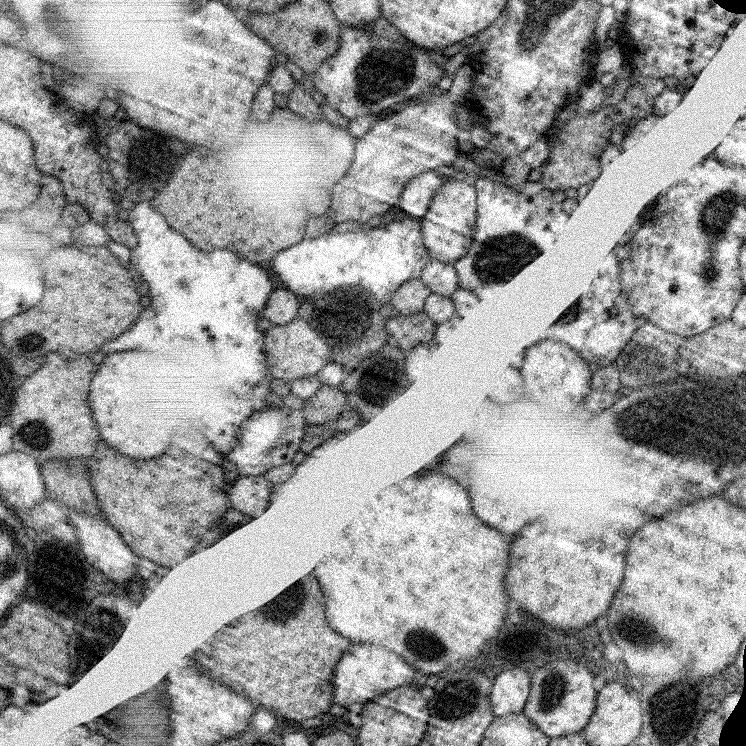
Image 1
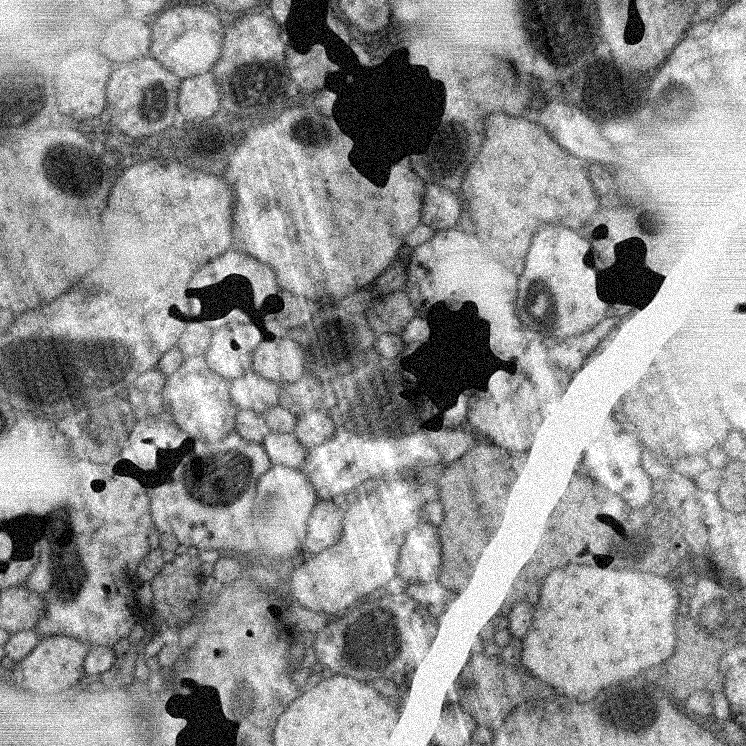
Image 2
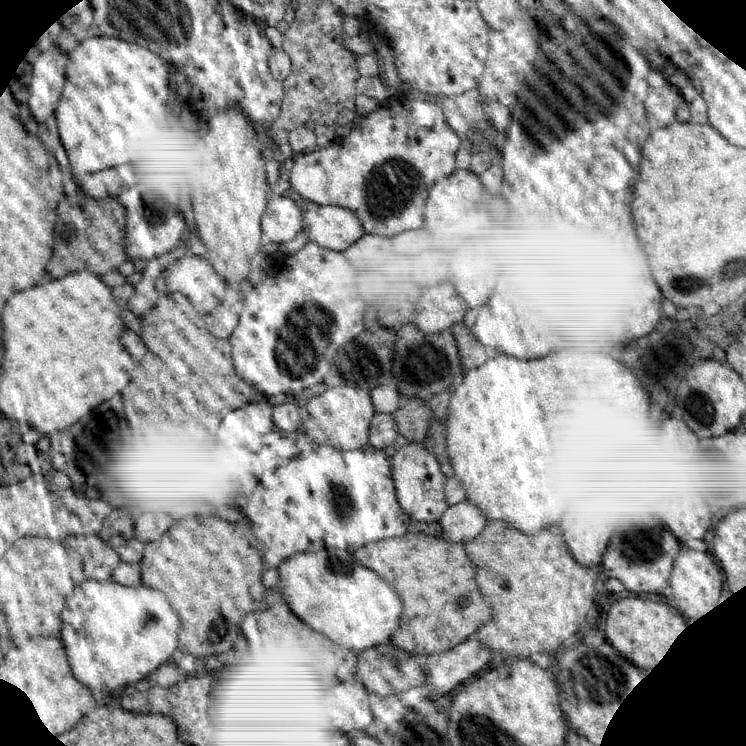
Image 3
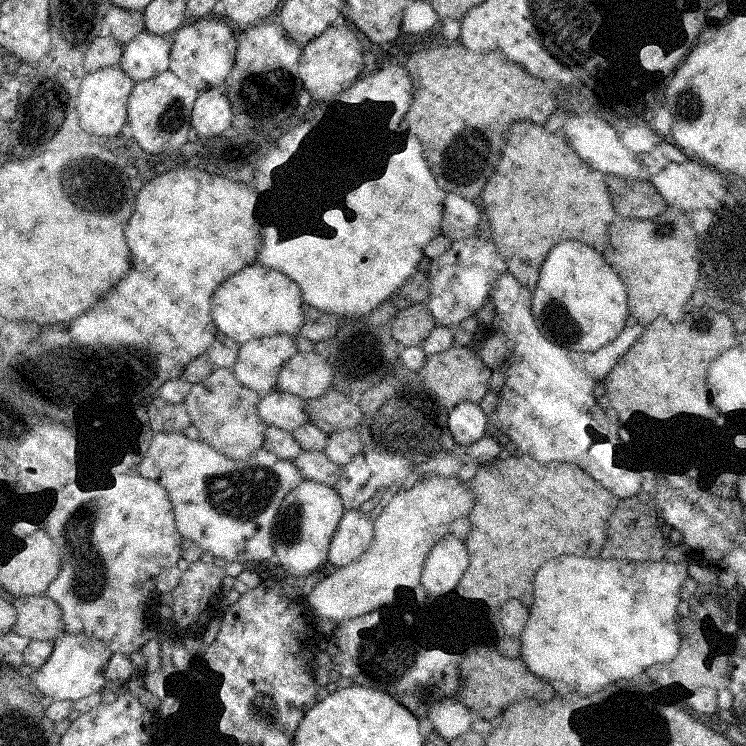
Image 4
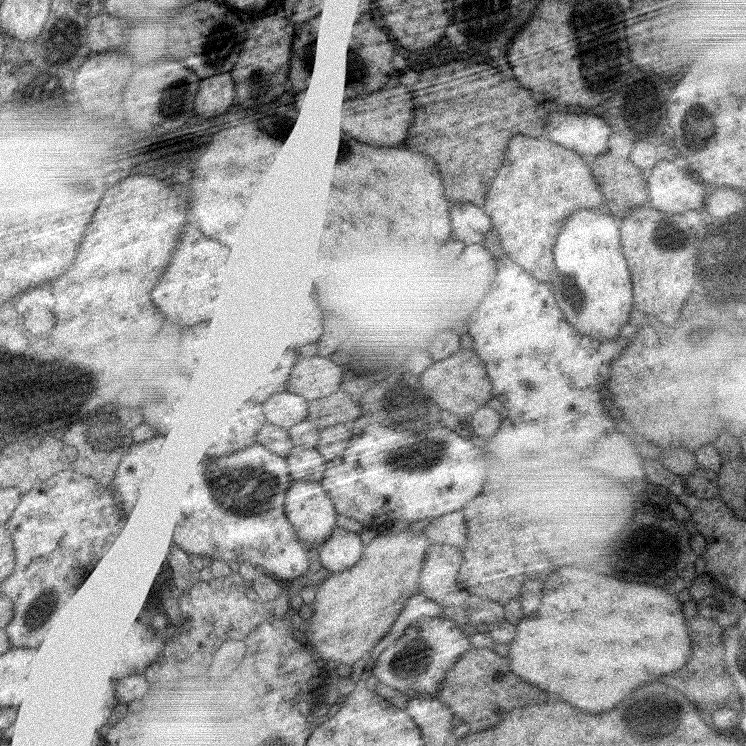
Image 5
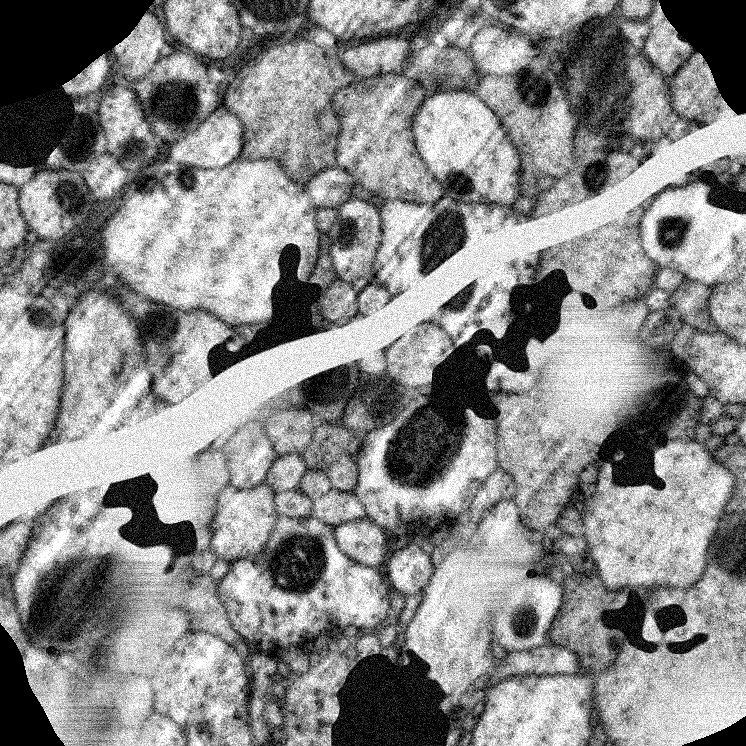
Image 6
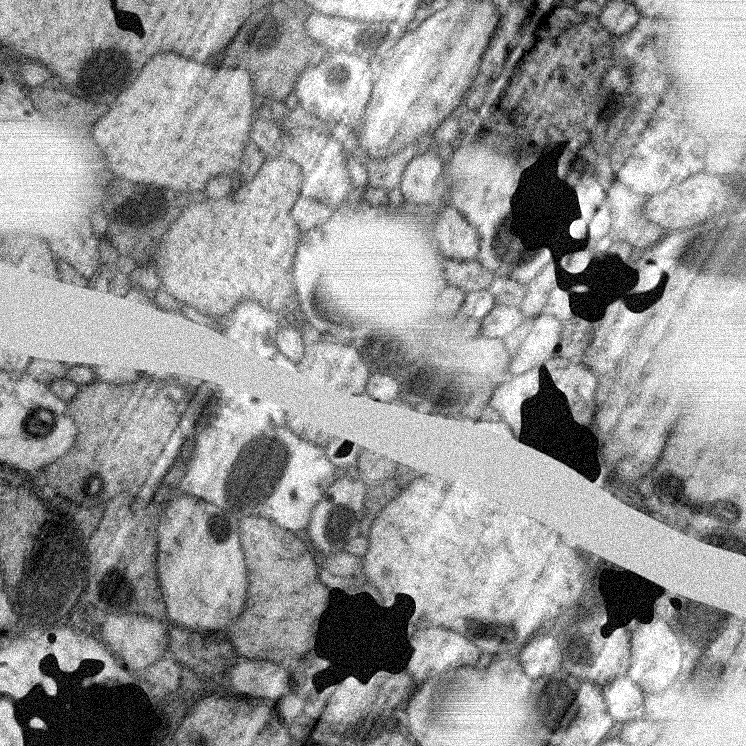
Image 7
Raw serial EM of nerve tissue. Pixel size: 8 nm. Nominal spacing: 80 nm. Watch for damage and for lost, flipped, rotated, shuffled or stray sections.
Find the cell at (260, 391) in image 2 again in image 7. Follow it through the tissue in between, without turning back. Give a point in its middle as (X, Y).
(499, 321)

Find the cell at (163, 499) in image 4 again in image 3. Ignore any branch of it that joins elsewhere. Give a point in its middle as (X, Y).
(439, 46)

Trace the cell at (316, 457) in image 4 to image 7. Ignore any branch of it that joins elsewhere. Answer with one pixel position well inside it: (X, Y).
(465, 275)

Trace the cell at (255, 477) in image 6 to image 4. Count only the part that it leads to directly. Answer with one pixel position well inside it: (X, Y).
(261, 360)

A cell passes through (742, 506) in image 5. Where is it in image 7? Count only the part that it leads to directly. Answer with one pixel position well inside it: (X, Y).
(48, 367)

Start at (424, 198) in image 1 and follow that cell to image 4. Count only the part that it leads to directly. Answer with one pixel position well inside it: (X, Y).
(356, 534)

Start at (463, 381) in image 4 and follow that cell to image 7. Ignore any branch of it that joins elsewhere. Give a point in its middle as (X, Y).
(331, 372)

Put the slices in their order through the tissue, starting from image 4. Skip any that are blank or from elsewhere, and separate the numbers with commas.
4, 2, 1, 5, 3, 6, 7

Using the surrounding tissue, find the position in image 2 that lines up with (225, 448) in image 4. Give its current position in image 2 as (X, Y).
(203, 434)

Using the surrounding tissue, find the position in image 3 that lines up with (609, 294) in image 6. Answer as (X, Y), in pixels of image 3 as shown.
(185, 535)

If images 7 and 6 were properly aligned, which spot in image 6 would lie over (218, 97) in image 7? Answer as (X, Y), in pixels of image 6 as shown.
(621, 558)

